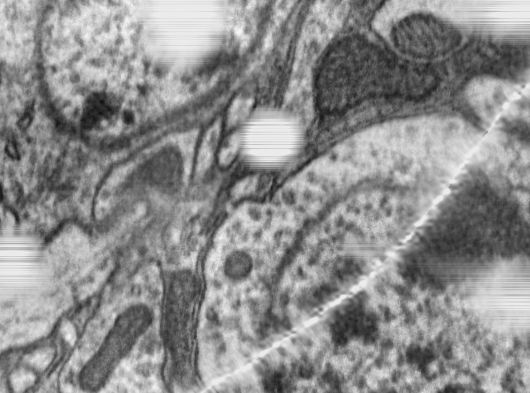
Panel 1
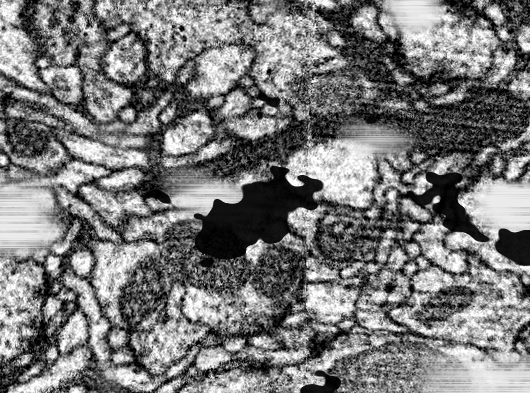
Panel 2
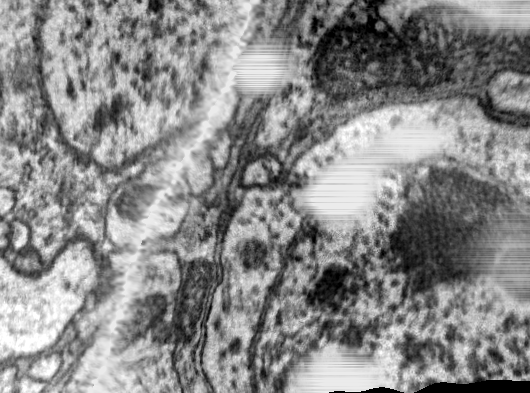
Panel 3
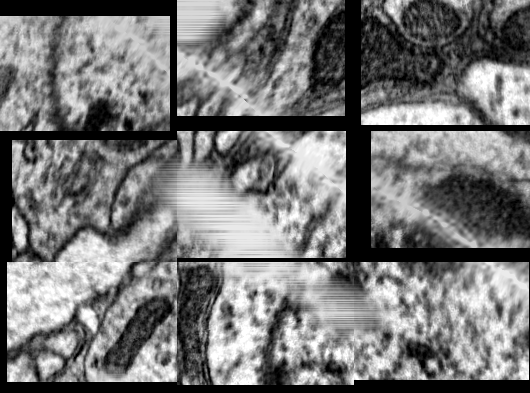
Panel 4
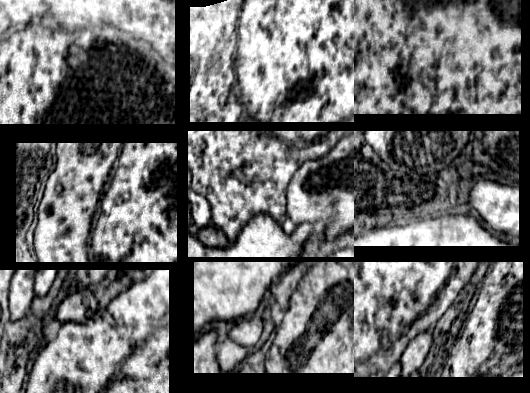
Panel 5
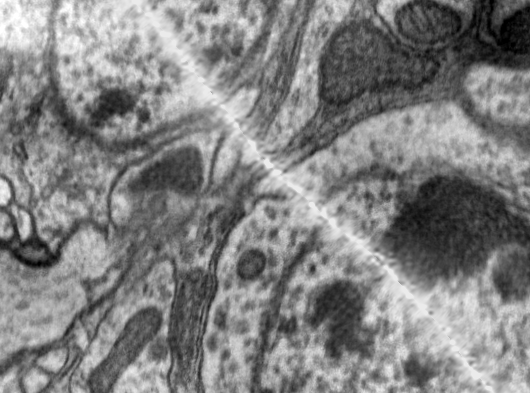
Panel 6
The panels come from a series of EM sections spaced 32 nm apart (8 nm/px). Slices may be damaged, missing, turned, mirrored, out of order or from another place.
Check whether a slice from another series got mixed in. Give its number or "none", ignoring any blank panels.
2

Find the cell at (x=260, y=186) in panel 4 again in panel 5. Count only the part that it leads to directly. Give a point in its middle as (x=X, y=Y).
(x=73, y=310)

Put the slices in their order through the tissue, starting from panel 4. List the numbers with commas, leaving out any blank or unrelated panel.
4, 1, 6, 5, 3

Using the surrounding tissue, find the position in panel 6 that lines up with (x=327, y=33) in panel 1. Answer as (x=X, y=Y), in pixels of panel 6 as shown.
(x=334, y=17)

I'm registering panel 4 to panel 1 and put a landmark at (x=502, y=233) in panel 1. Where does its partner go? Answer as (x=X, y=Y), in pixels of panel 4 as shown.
(x=504, y=216)

